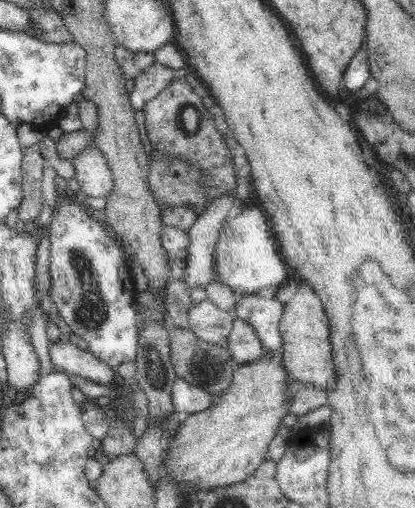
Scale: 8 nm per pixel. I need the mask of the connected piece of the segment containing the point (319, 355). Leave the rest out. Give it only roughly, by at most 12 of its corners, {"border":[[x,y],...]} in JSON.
{"border":[[308,284],[282,308],[291,378],[334,382],[330,323]]}

